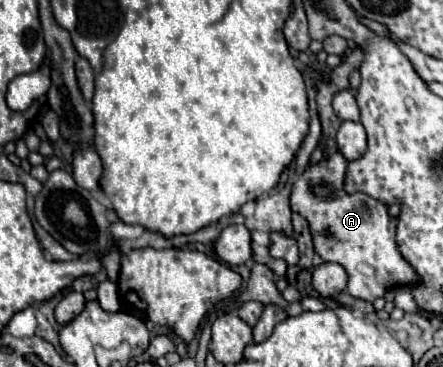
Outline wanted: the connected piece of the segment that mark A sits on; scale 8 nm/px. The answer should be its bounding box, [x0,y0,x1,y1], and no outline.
[291,153,417,301]

